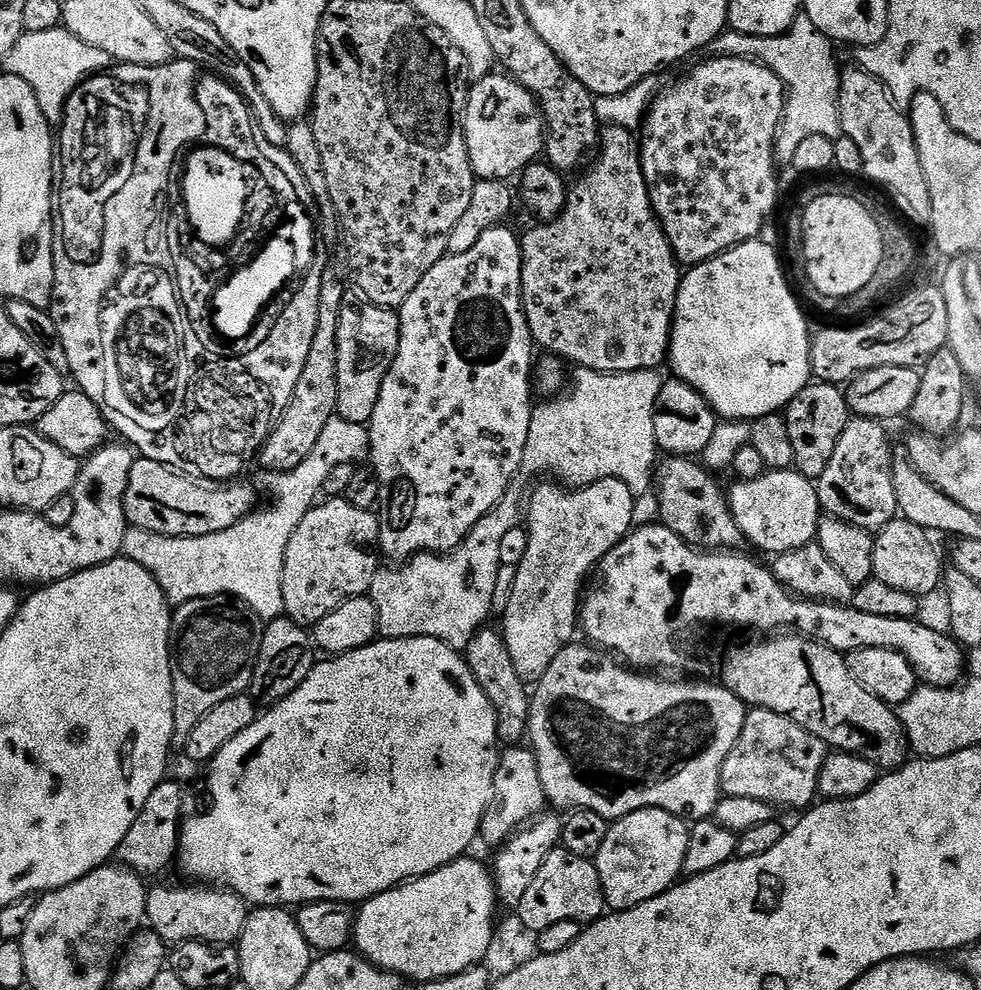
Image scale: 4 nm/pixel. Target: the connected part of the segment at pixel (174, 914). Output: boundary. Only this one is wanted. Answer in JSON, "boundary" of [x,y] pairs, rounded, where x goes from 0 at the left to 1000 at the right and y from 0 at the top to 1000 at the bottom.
{"boundary":[[[163,893],[160,897],[157,895],[151,897],[151,923],[149,926],[149,933],[152,938],[155,938],[161,943],[165,952],[170,956],[178,956],[180,954],[189,954],[195,949],[204,949],[208,954],[230,954],[233,956],[240,955],[244,951],[247,939],[251,935],[255,924],[255,914],[253,910],[248,909],[248,907],[242,903],[242,901],[234,901],[231,897],[227,895],[196,895],[200,897],[174,897],[171,893]]]}

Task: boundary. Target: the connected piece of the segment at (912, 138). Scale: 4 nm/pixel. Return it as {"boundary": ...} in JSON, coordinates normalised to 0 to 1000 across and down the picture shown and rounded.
{"boundary":[[[870,67],[856,73],[856,131],[859,137],[866,139],[866,143],[875,146],[881,165],[880,177],[886,178],[895,189],[902,190],[909,197],[912,213],[923,223],[949,227],[948,188],[944,188],[944,176],[940,176],[938,153],[929,120],[909,100],[904,87],[882,69]]]}

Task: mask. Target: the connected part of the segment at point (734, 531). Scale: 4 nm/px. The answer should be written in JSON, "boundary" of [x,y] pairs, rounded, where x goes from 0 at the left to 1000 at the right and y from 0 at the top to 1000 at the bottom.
{"boundary":[[[678,460],[670,468],[667,481],[667,496],[673,512],[672,528],[687,535],[691,543],[722,556],[750,556],[759,548],[752,527],[748,527],[739,494],[726,486],[727,478],[717,468],[699,461]]]}

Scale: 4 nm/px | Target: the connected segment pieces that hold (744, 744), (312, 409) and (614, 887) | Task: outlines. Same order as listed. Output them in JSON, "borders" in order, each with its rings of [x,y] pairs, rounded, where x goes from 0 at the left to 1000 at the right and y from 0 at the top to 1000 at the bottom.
{"borders":[[[[767,715],[756,733],[756,741],[752,741],[752,749],[748,749],[748,758],[744,758],[744,766],[736,770],[734,799],[738,804],[748,806],[773,806],[773,810],[781,810],[796,817],[823,818],[829,815],[833,807],[838,774],[844,763],[846,757],[838,749],[838,745],[826,741],[826,737],[813,733],[813,729],[809,729],[804,723],[780,715]]],[[[339,273],[331,274],[328,281],[328,293],[324,297],[324,331],[320,333],[320,345],[316,348],[316,358],[312,361],[312,370],[308,370],[308,382],[300,390],[298,405],[285,419],[273,445],[265,452],[263,466],[270,478],[295,477],[300,471],[312,467],[316,455],[320,455],[324,441],[332,426],[343,419],[345,406],[345,321],[353,310],[351,287]]],[[[674,816],[650,818],[627,829],[621,835],[618,851],[614,851],[614,859],[610,859],[606,870],[610,887],[614,891],[617,914],[626,921],[642,919],[646,915],[654,915],[654,911],[663,911],[663,907],[671,907],[671,903],[675,903],[690,892],[694,888],[699,871],[701,838],[702,833],[694,825]]]]}

